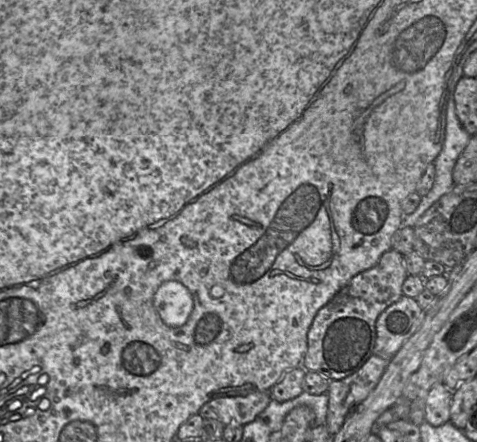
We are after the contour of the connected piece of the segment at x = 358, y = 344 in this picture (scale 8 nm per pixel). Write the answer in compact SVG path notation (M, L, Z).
M393 248L383 253L375 266L356 274L315 315L301 366L332 381L356 373L373 355L378 316L403 296L402 285L408 276L404 256Z

